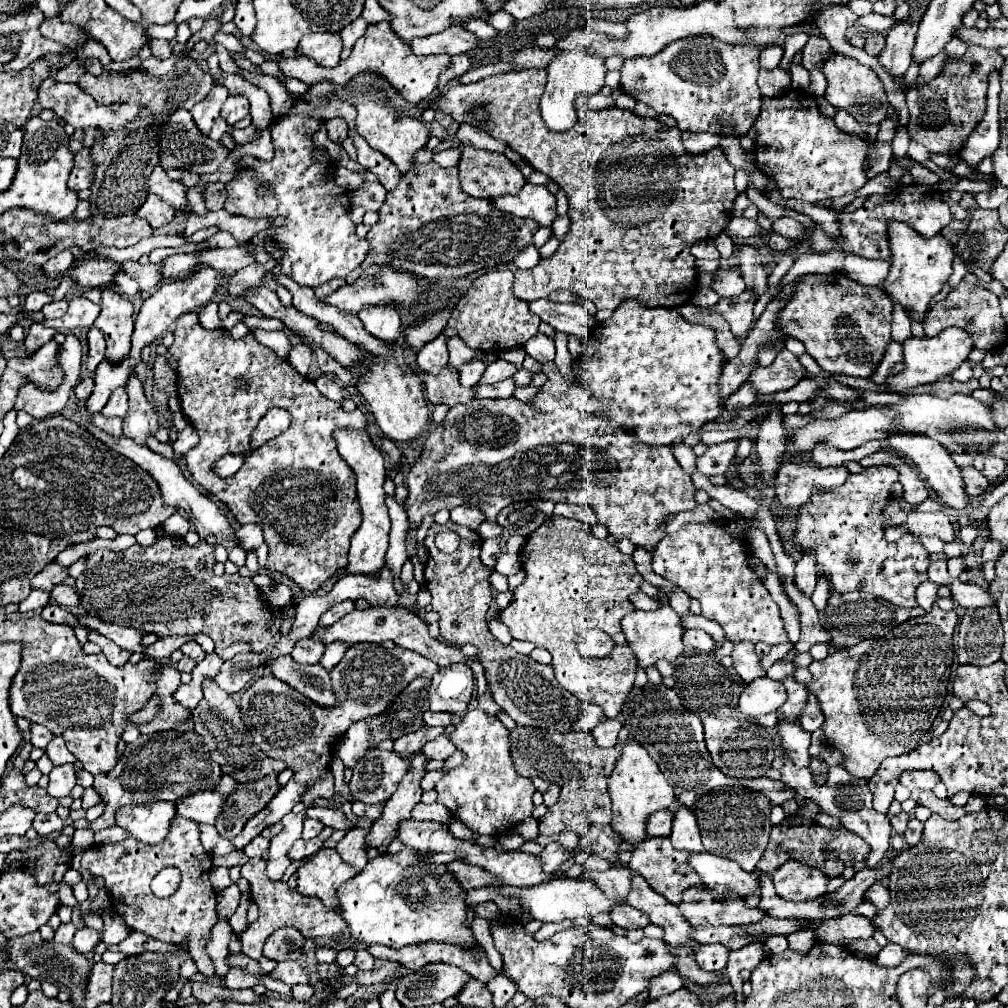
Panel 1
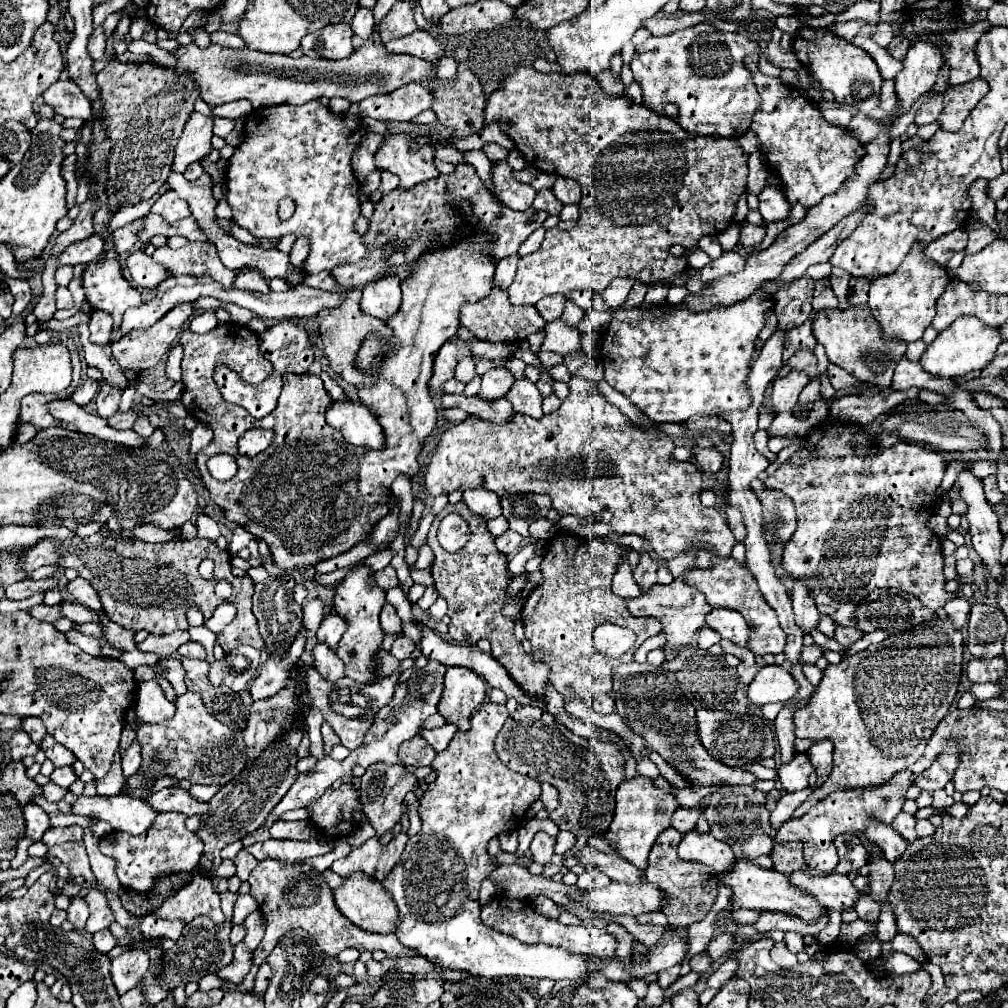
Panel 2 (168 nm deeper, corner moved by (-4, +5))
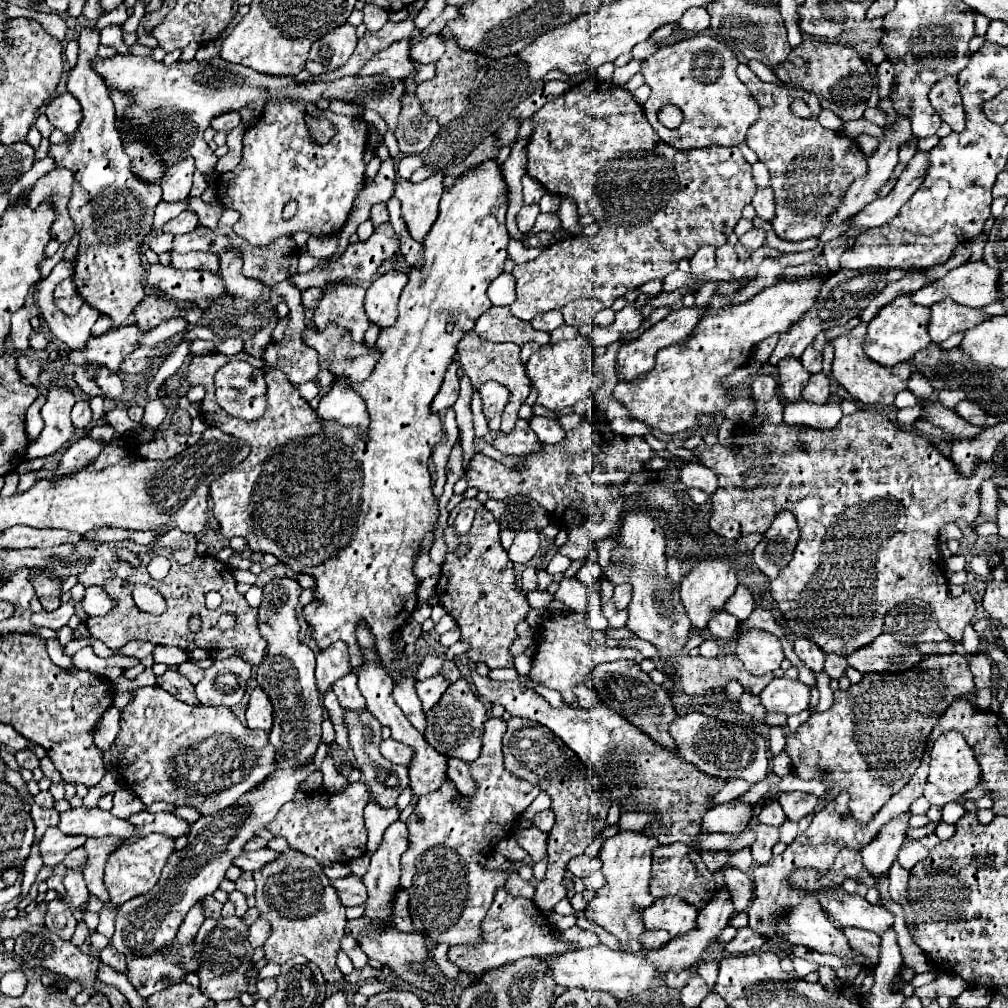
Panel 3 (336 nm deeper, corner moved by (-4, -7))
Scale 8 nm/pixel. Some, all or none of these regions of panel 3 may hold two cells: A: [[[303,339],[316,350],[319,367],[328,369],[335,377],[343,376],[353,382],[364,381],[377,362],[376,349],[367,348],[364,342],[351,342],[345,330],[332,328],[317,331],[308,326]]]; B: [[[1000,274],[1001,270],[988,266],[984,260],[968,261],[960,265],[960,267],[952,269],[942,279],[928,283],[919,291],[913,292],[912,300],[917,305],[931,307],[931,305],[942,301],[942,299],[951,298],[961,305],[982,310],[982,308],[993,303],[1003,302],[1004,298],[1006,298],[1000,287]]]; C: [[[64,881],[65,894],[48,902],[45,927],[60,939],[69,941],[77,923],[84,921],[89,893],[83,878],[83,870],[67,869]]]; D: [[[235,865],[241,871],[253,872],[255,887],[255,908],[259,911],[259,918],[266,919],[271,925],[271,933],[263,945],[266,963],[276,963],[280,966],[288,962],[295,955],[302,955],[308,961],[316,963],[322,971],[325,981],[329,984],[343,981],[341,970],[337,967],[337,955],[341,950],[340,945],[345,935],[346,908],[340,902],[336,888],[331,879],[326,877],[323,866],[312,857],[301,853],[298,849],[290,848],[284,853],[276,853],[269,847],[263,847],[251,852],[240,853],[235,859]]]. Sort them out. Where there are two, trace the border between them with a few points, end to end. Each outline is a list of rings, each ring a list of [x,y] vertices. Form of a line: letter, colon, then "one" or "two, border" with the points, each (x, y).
A: one
B: one
C: two, border (61, 897), (60, 900), (64, 907), (77, 922)
D: two, border (279, 853), (274, 860), (253, 872)

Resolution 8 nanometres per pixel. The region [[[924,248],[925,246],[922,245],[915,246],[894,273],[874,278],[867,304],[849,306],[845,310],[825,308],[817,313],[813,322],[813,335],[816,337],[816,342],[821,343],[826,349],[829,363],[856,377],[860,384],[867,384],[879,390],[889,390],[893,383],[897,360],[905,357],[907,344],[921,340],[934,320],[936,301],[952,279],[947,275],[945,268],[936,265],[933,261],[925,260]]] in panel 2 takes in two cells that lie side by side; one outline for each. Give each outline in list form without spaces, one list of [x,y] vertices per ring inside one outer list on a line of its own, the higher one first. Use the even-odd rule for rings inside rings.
[[[922,245],[915,246],[894,273],[874,278],[871,282],[867,305],[878,320],[881,334],[888,341],[904,341],[905,344],[910,344],[921,340],[934,320],[938,297],[952,280],[945,268],[925,260],[924,248]]]
[[[867,304],[849,306],[843,310],[840,308],[823,309],[817,313],[813,322],[813,335],[816,342],[821,343],[826,349],[829,363],[836,365],[843,371],[847,371],[853,377],[856,377],[860,384],[867,384],[879,390],[889,390],[893,383],[893,372],[896,370],[897,360],[905,357],[907,344],[904,341],[888,341],[881,334],[878,320],[872,315],[872,311]]]

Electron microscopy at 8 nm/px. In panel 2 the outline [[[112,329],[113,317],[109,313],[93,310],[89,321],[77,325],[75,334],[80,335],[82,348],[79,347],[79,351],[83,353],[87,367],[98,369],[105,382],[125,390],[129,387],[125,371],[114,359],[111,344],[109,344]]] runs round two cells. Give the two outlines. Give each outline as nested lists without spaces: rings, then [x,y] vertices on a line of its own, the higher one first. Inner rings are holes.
[[[93,310],[89,318],[90,339],[97,345],[109,344],[110,333],[113,329],[113,317],[109,313]]]
[[[85,321],[81,325],[77,325],[75,334],[80,335],[80,343],[82,348],[79,351],[83,353],[84,363],[88,368],[96,368],[103,375],[105,382],[110,382],[111,385],[121,387],[125,390],[129,387],[125,377],[125,371],[114,359],[111,344],[97,345],[90,339],[89,321]]]

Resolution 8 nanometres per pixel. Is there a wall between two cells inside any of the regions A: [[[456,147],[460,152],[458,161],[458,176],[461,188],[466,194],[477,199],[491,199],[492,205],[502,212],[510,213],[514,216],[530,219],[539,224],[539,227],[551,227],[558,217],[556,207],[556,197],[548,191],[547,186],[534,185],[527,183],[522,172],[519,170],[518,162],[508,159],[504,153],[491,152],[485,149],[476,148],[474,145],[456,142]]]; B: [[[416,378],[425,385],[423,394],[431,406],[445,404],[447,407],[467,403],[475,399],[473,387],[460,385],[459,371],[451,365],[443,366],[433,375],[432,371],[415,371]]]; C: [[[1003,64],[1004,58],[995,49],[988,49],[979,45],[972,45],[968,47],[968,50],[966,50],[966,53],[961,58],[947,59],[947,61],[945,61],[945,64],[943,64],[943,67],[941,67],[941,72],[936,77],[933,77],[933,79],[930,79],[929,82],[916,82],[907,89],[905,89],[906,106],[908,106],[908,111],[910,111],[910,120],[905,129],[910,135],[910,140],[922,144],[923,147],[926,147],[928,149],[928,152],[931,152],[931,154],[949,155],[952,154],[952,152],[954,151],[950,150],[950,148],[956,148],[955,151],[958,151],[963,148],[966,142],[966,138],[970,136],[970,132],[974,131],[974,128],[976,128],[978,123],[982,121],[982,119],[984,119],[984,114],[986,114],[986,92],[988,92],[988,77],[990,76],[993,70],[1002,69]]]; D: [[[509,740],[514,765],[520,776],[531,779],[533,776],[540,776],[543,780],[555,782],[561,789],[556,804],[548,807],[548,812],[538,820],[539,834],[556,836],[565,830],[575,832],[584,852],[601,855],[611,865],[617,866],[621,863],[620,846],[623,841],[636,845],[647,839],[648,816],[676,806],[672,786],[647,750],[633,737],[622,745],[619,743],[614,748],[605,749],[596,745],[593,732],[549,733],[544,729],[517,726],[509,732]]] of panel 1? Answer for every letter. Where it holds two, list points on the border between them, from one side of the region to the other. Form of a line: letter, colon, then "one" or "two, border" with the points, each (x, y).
A: two, border (526, 182), (515, 194), (496, 195), (491, 199)
B: one
C: one
D: two, border (621, 745), (619, 758), (607, 779), (607, 792), (612, 812), (610, 825), (623, 840)

